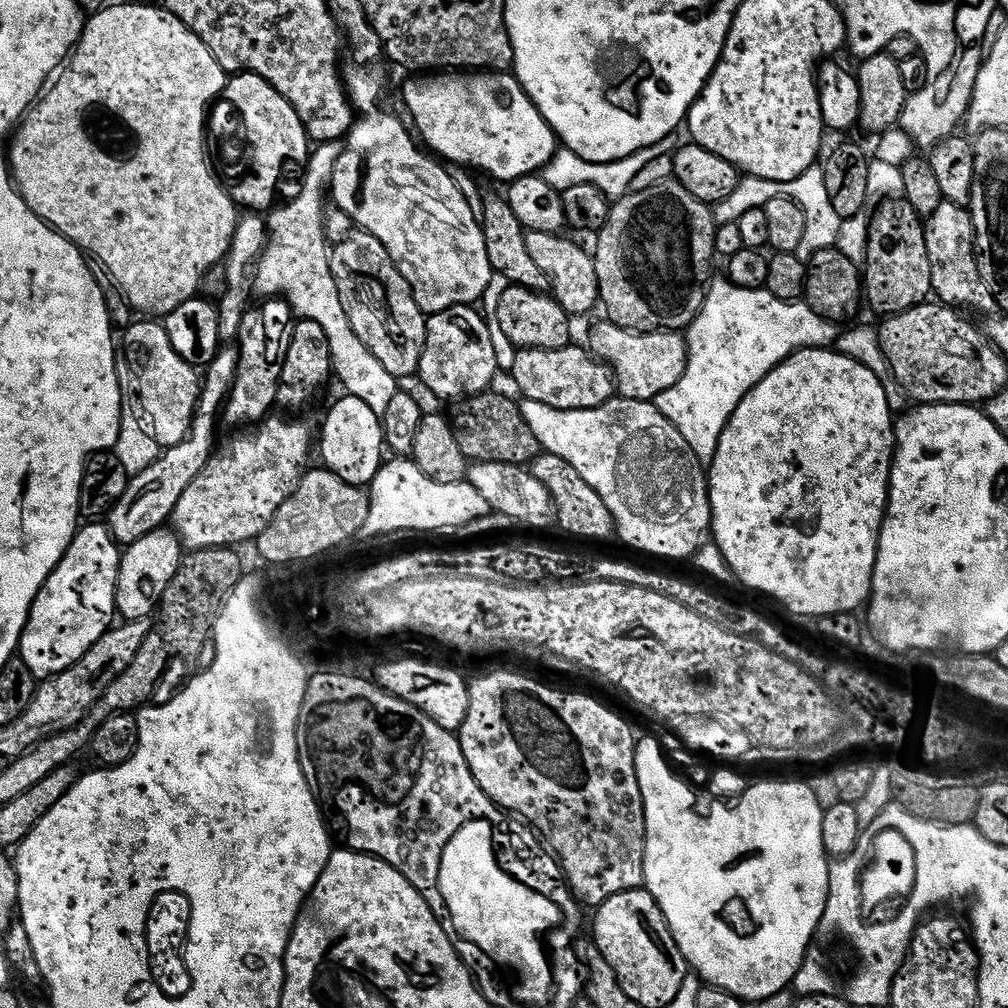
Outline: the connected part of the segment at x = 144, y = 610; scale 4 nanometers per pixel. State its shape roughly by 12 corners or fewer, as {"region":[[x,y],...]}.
{"region":[[167,527],[127,545],[116,611],[148,620],[182,559]]}

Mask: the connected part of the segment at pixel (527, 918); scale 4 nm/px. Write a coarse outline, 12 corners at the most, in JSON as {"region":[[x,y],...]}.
{"region":[[487,820],[442,854],[456,935],[552,996],[543,930],[556,908],[503,883]]}

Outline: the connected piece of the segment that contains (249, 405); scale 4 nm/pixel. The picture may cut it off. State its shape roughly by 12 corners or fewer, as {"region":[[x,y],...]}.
{"region":[[249,310],[222,420],[255,426],[277,407],[294,313]]}

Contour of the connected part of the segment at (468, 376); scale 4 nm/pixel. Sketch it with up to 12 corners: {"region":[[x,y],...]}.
{"region":[[467,304],[431,313],[418,380],[460,402],[496,376],[493,329]]}

